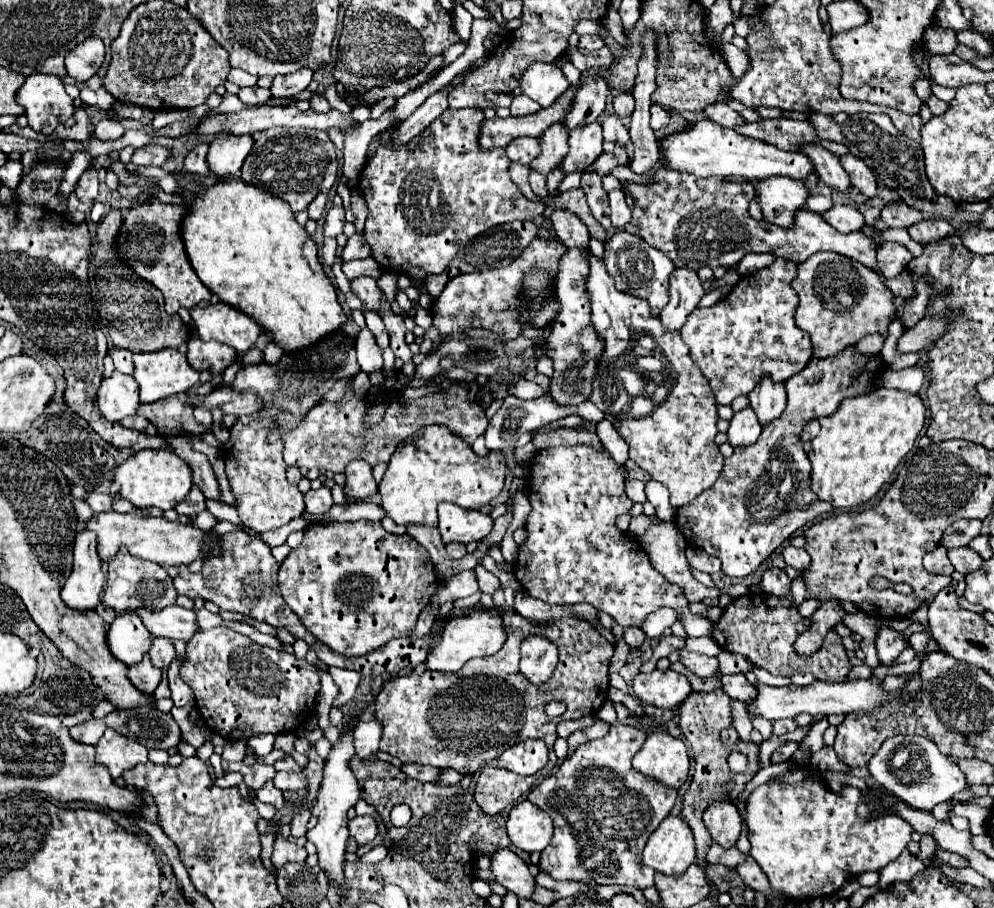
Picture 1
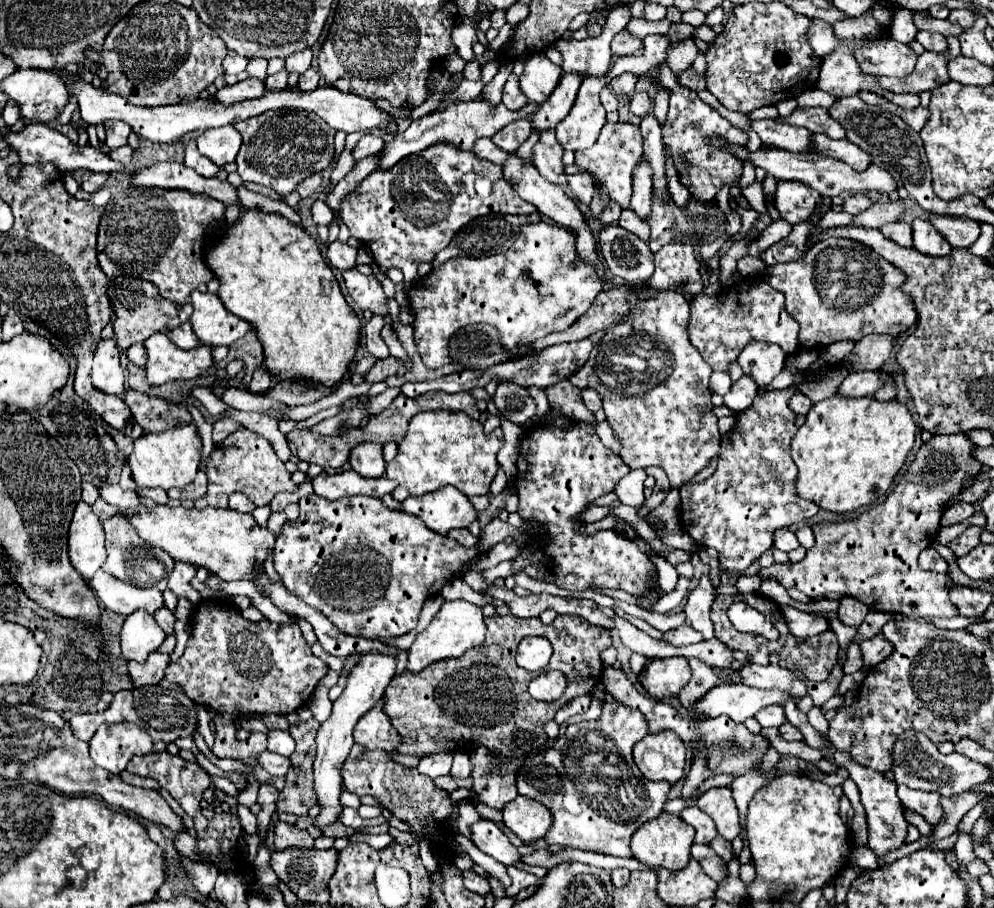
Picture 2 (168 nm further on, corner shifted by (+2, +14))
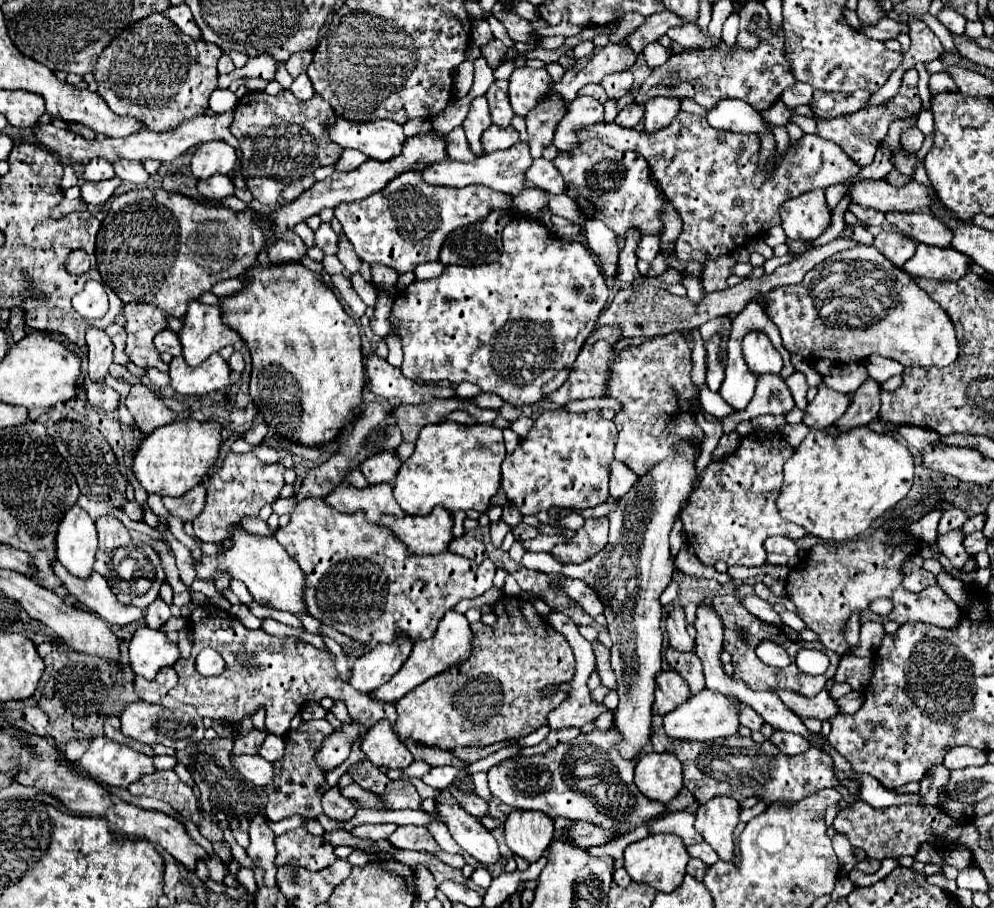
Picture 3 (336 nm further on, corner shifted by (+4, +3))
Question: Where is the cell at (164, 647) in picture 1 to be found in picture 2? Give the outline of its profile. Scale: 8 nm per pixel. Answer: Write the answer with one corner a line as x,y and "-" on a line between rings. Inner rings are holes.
161,608
159,612
155,612
153,618
155,618
157,624
163,628
165,636
171,636
171,634
173,634
173,622
175,622
175,616
173,616
167,608

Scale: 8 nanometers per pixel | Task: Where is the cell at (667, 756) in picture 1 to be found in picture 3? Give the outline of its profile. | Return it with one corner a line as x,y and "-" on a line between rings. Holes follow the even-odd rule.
643,755
635,765
635,785
647,799
669,803
683,787
681,761
675,755

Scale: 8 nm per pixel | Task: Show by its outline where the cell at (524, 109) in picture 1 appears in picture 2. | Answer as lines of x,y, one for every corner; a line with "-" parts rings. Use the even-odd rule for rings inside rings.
511,74
507,78
507,84
503,88
503,104
509,108
509,110
519,110
527,104
527,96
523,94
523,90
519,88
519,78
515,74

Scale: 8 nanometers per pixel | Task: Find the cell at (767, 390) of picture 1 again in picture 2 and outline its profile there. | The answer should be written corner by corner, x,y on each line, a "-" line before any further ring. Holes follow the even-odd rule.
747,344
739,354
739,366
763,390
781,372
785,352
777,344

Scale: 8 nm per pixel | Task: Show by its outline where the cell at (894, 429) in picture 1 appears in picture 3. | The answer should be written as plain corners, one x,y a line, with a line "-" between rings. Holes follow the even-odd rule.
855,427
831,437
825,431
809,431
801,447
785,463
785,479
777,509
785,521
803,527
823,541
855,541
875,519
893,509
913,485
913,457
891,435

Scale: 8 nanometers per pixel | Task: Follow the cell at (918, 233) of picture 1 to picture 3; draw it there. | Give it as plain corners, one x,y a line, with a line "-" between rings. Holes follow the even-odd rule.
917,245
917,253
909,259
903,267
905,273
911,277
925,277
925,279
939,279
939,281
959,281
973,265
973,259
953,251
951,247
931,247
931,245

